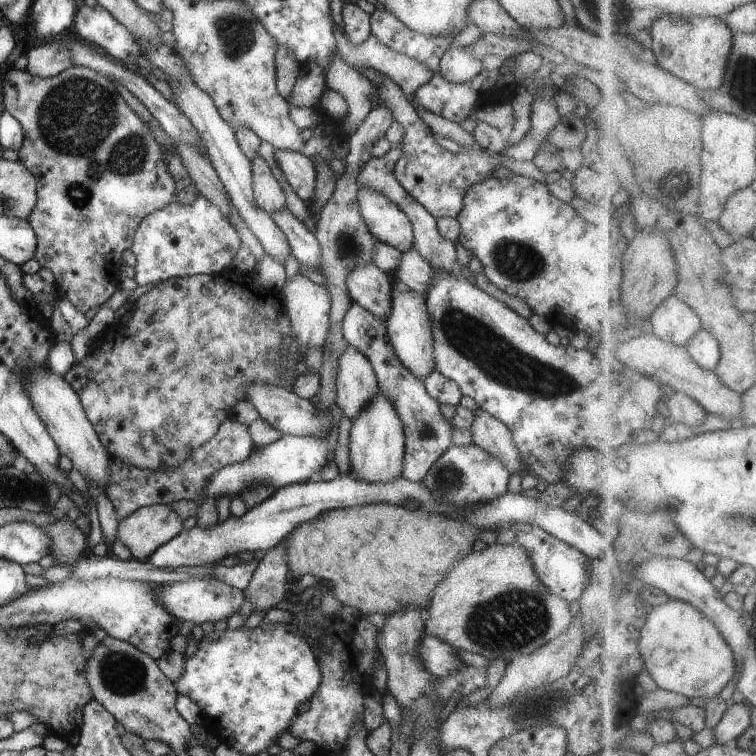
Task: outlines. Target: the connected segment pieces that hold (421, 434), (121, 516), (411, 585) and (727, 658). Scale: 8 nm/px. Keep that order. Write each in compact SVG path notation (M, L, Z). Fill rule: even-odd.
M352 302L343 320L343 335L349 346L362 351L376 373L379 387L384 396L391 400L403 424L405 436L405 459L402 476L420 483L432 465L452 445L453 424L442 415L440 405L428 394L423 380L416 378L396 356L388 342L385 324L371 312Z
M227 418L208 442L199 446L186 460L175 467L150 471L125 463L125 460L118 459L116 456L110 456L110 478L105 486L105 492L115 508L118 522L128 518L136 512L136 509L150 505L171 505L178 500L194 500L199 503L200 494L208 478L225 466L244 462L251 455L254 446L249 425Z
M368 503L332 509L320 518L299 524L287 538L287 557L291 577L313 574L331 585L335 597L343 604L356 607L364 614L379 612L384 616L412 607L423 613L437 584L467 554L470 554L481 528L453 521L426 509L410 510L404 505Z
M670 598L666 604L655 607L639 644L651 676L667 691L709 700L718 697L737 678L739 662L727 637L705 612L689 602Z

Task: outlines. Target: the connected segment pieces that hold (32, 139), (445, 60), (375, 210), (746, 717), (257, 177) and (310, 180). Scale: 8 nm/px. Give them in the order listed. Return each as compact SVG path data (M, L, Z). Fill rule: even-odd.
M72 65L53 77L37 77L28 69L18 69L13 67L4 74L2 81L2 102L6 112L16 117L23 128L24 140L18 151L18 161L20 161L36 177L36 204L28 216L27 221L37 236L37 249L34 259L42 268L48 268L54 274L55 283L50 290L50 298L53 301L67 298L72 302L76 310L86 313L88 310L100 309L103 303L108 302L108 298L118 290L122 253L132 246L138 225L152 214L154 211L166 208L176 197L175 180L168 172L166 161L161 151L161 146L156 142L155 134L144 124L143 120L136 115L122 96L118 93L112 80L102 73L82 65Z
M464 47L446 50L439 62L440 74L451 83L465 83L482 72L482 63Z
M359 188L358 200L360 214L375 239L402 253L414 247L413 224L397 204L368 188Z
M740 699L734 700L727 710L722 722L717 726L719 744L726 744L730 740L737 740L752 726L752 708L748 702Z
M259 154L251 160L253 195L259 209L270 216L285 206L285 196L280 182L272 173L268 162Z
M290 149L275 150L274 160L286 176L292 190L304 203L309 205L317 179L314 160L311 157L306 157L300 151L291 151Z

